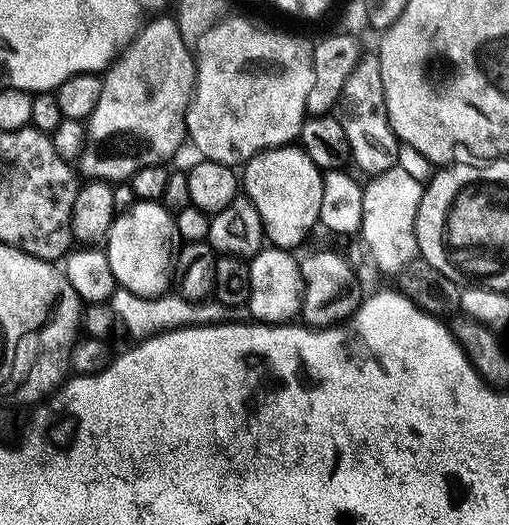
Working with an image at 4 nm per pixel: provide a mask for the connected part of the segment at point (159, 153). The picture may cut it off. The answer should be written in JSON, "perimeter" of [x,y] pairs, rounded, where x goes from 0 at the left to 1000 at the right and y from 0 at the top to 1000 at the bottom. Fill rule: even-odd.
{"perimeter":[[[299,30],[285,40],[257,84],[230,103],[226,118],[202,143],[200,185],[193,190],[193,206],[185,206],[177,238],[185,253],[206,255],[212,270],[185,280],[183,286],[167,284],[157,295],[153,324],[167,341],[242,349],[279,320],[328,310],[350,286],[350,278],[365,269],[369,192],[377,189],[377,171],[385,164],[381,103],[371,82],[361,78],[344,32],[306,32],[314,30]]]}

